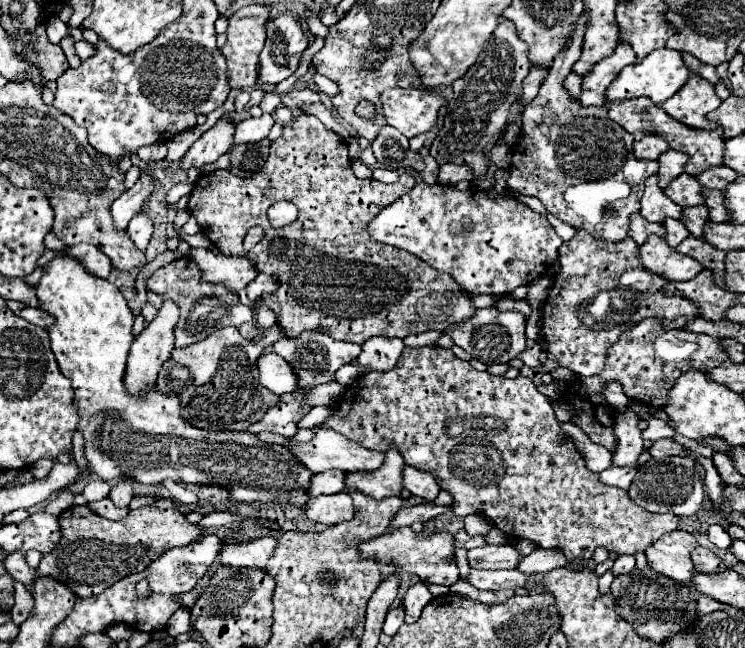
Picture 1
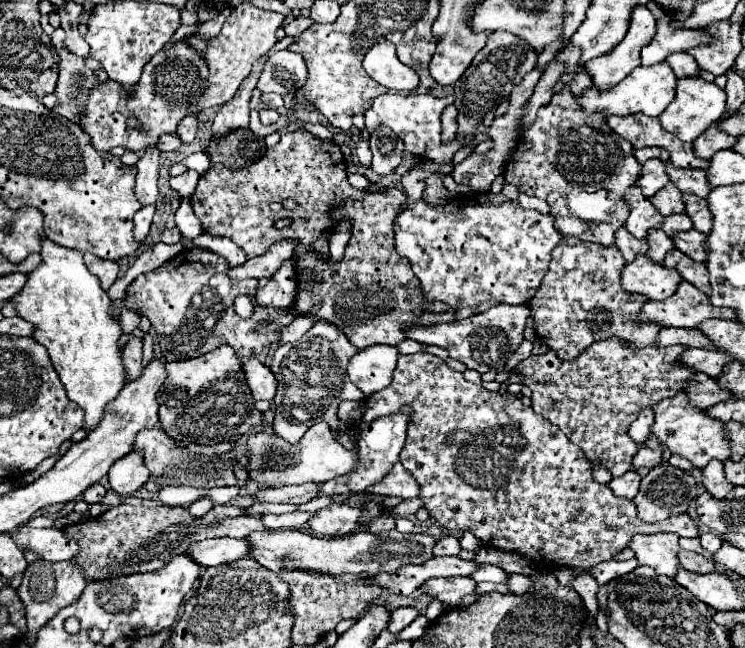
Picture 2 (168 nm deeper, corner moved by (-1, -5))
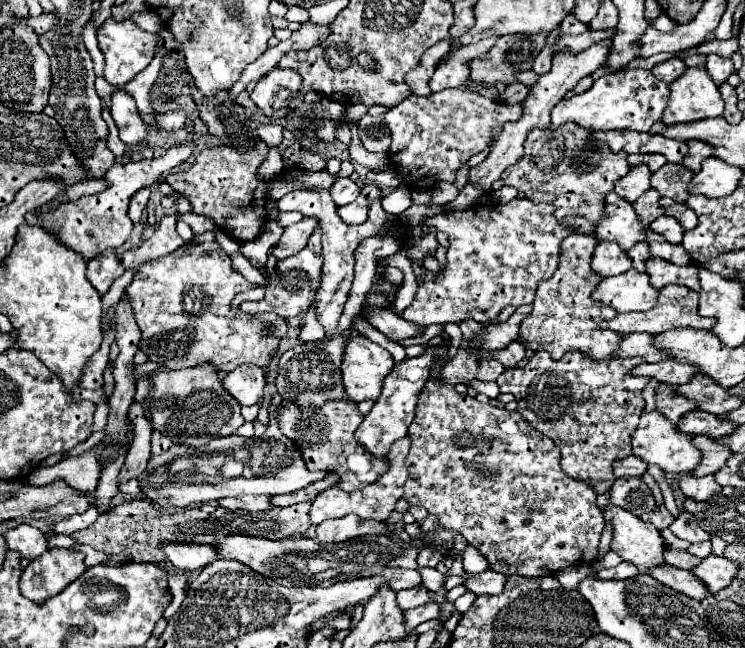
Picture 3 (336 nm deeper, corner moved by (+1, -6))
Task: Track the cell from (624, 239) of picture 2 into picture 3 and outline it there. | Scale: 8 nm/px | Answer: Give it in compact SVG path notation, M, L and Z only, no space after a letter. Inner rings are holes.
M600 242L592 256L592 270L600 276L616 276L632 268L632 262L618 242Z

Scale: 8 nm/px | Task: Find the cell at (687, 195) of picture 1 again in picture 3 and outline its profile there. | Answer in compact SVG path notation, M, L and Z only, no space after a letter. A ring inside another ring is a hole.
M648 190L646 194L642 194L636 202L634 202L634 208L636 208L636 214L638 218L648 226L652 220L656 220L658 216L664 214L664 208L660 206L660 194L656 194L656 190Z

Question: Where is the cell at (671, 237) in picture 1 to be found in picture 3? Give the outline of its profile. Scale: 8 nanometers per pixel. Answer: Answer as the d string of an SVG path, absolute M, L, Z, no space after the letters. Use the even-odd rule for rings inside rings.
M638 242L634 248L628 250L628 256L632 258L634 268L638 272L646 272L646 260L650 258L650 254L648 254L648 242Z

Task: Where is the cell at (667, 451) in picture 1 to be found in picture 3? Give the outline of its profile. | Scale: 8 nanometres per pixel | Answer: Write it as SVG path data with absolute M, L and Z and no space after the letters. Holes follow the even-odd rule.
M628 456L622 462L614 464L614 474L616 474L616 478L620 478L620 476L642 476L646 472L646 468L648 468L648 464L642 458Z

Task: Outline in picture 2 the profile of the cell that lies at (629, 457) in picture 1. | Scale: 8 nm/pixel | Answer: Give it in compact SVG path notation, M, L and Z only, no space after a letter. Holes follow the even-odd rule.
M646 407L646 409L642 409L642 413L638 415L638 419L630 425L630 431L628 431L628 433L630 433L630 437L632 437L638 445L644 445L648 433L650 433L652 421L654 421L654 413L652 413L650 407Z

